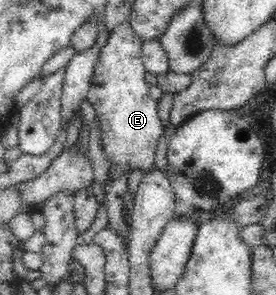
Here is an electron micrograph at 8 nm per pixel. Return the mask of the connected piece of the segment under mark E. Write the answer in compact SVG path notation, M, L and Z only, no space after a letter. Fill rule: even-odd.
M129 19L111 29L108 41L97 59L87 93L97 113L104 153L111 163L109 172L115 178L136 167L148 171L154 165L156 143L162 135L163 124L158 116L157 101L150 95L150 87L144 80L147 70L142 59L142 44L140 36L130 27Z

